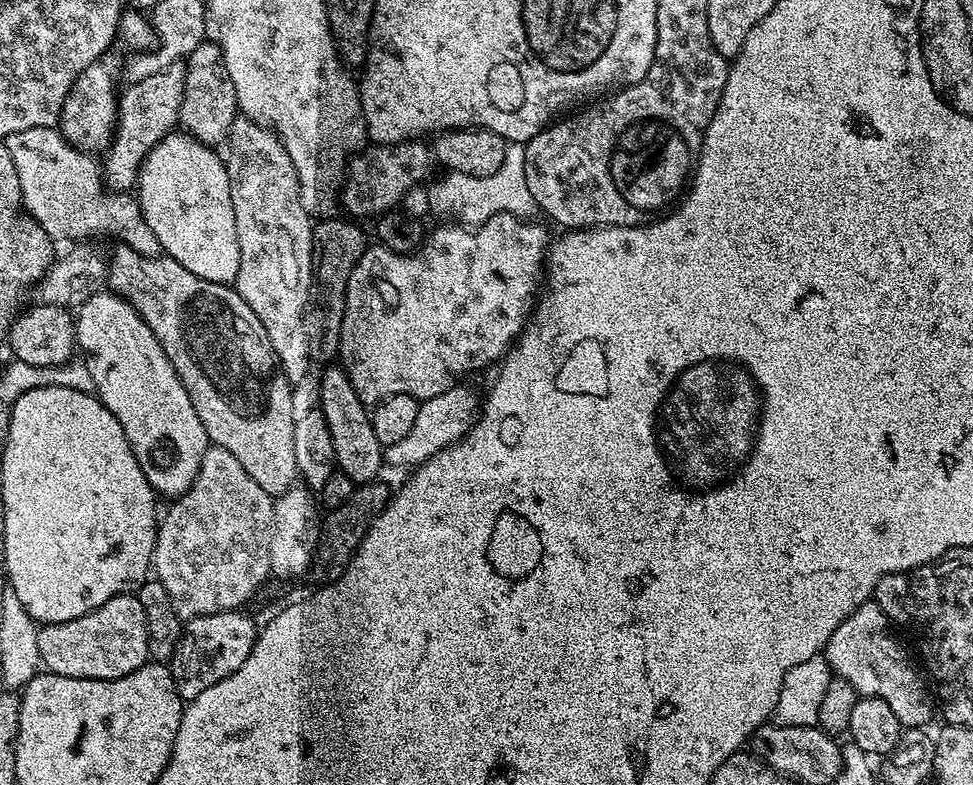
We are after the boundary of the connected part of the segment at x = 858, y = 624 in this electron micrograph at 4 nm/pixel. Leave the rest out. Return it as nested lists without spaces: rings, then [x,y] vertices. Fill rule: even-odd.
[[[874,602],[863,604],[844,619],[834,634],[830,634],[822,655],[833,673],[846,678],[846,682],[850,682],[850,686],[854,686],[860,696],[882,698],[882,702],[894,710],[894,718],[898,718],[904,728],[924,728],[932,720],[933,697],[932,700],[928,697],[925,677],[916,673],[911,658],[892,637],[891,630],[888,615],[881,608]]]

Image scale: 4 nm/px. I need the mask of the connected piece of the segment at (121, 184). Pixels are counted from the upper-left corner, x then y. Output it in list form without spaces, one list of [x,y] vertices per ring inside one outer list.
[[[177,62],[148,78],[129,83],[125,92],[123,89],[118,102],[116,130],[112,143],[102,156],[103,182],[111,191],[127,193],[135,189],[144,159],[152,153],[152,148],[163,136],[177,127],[184,98],[185,78],[186,67],[183,63]]]

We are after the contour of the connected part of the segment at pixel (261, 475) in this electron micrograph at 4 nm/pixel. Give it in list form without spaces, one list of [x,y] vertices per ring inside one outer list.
[[[120,242],[116,246],[117,248],[110,252],[108,261],[107,287],[126,300],[130,306],[134,306],[134,310],[143,318],[146,326],[150,326],[150,330],[154,330],[154,338],[158,338],[162,350],[166,350],[166,358],[170,358],[182,386],[186,386],[186,394],[190,394],[190,402],[194,402],[194,410],[198,410],[198,418],[202,418],[202,426],[206,430],[209,441],[217,448],[230,450],[230,454],[234,454],[234,458],[238,458],[238,462],[246,470],[246,474],[250,474],[250,478],[254,478],[254,482],[258,482],[258,486],[262,486],[262,490],[266,490],[268,496],[275,498],[286,494],[286,490],[294,487],[298,480],[294,462],[294,426],[296,425],[298,407],[296,408],[295,402],[292,401],[293,385],[289,384],[286,374],[277,365],[274,346],[270,346],[270,334],[266,334],[266,326],[262,326],[262,322],[258,322],[258,314],[254,314],[254,310],[250,310],[250,306],[236,293],[233,285],[206,282],[206,278],[198,278],[198,274],[186,270],[186,266],[182,262],[178,262],[175,256],[167,254],[140,256],[138,250],[132,249],[130,244]]]

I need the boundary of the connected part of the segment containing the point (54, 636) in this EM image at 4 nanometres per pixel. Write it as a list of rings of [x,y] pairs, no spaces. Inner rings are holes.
[[[121,594],[73,620],[43,625],[37,638],[41,665],[66,680],[122,678],[150,660],[146,613],[136,594]]]

